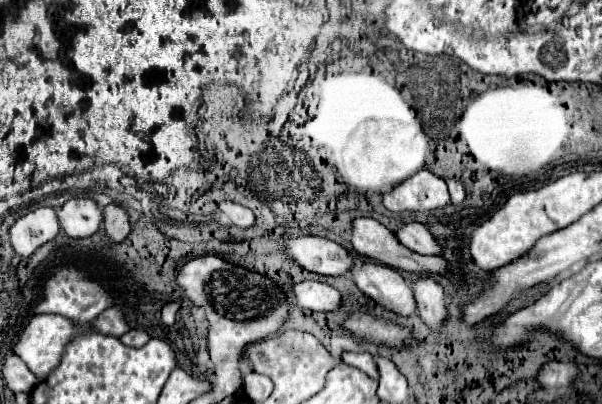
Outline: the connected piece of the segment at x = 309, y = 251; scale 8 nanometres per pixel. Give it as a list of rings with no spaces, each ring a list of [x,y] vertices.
[[[307,235],[287,239],[283,251],[303,269],[319,275],[349,275],[353,267],[353,257],[349,251],[343,245],[323,237]]]

